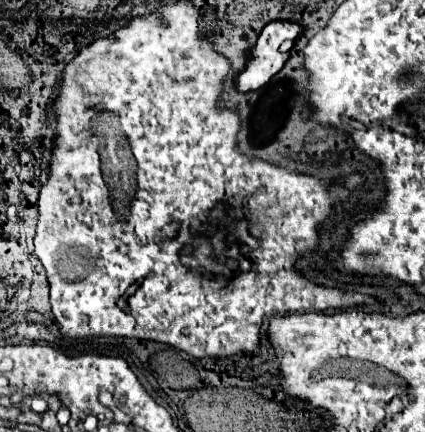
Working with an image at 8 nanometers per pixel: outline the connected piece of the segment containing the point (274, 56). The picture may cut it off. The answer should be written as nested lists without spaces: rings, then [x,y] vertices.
[[[274,20],[268,22],[258,36],[258,42],[252,50],[252,58],[248,60],[246,70],[236,78],[236,86],[240,92],[258,90],[270,82],[278,70],[286,64],[288,52],[282,52],[280,46],[284,42],[294,42],[302,34],[304,26],[292,20]]]

